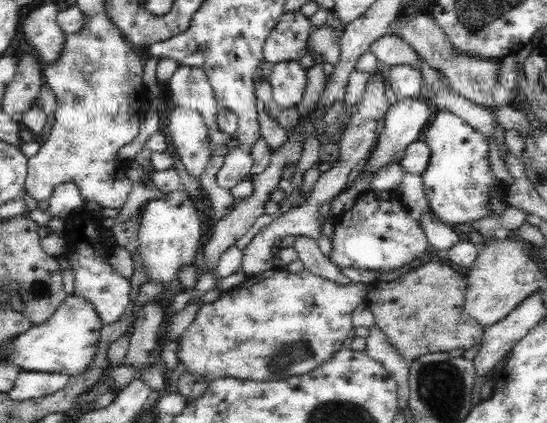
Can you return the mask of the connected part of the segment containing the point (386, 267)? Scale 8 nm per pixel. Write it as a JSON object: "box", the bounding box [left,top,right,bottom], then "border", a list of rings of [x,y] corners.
{"box":[331,190,428,275],"border":[[[372,190],[364,195],[363,202],[339,215],[331,240],[332,263],[352,269],[382,269],[386,272],[385,275],[398,273],[394,269],[416,261],[428,247],[428,240],[422,230],[402,209],[397,193]]]}

